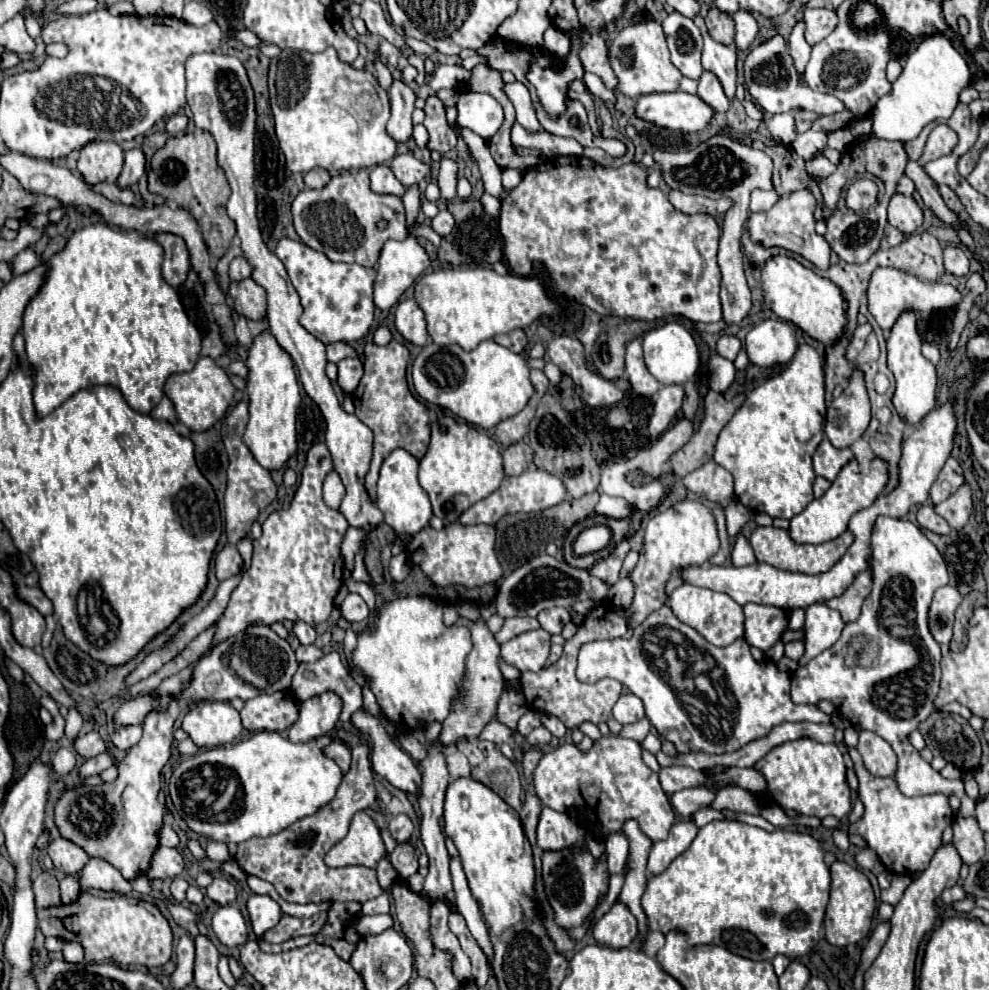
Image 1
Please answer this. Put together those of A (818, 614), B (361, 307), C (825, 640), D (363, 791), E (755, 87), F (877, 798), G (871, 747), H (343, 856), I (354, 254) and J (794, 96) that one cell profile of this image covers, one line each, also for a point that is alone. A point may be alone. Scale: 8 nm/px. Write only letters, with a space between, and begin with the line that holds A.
A C
B
D
E J
F
G
H
I

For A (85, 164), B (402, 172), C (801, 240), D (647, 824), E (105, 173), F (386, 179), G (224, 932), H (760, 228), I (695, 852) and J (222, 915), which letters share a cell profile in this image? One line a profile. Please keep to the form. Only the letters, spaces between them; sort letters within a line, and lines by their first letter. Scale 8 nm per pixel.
A E
B
C H
D
F
G J
I

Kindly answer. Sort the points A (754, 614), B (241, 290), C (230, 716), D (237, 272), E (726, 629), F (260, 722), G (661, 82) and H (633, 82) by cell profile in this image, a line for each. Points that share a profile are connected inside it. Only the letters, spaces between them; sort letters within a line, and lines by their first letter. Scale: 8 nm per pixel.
A
B
C
D
E
F
G H

